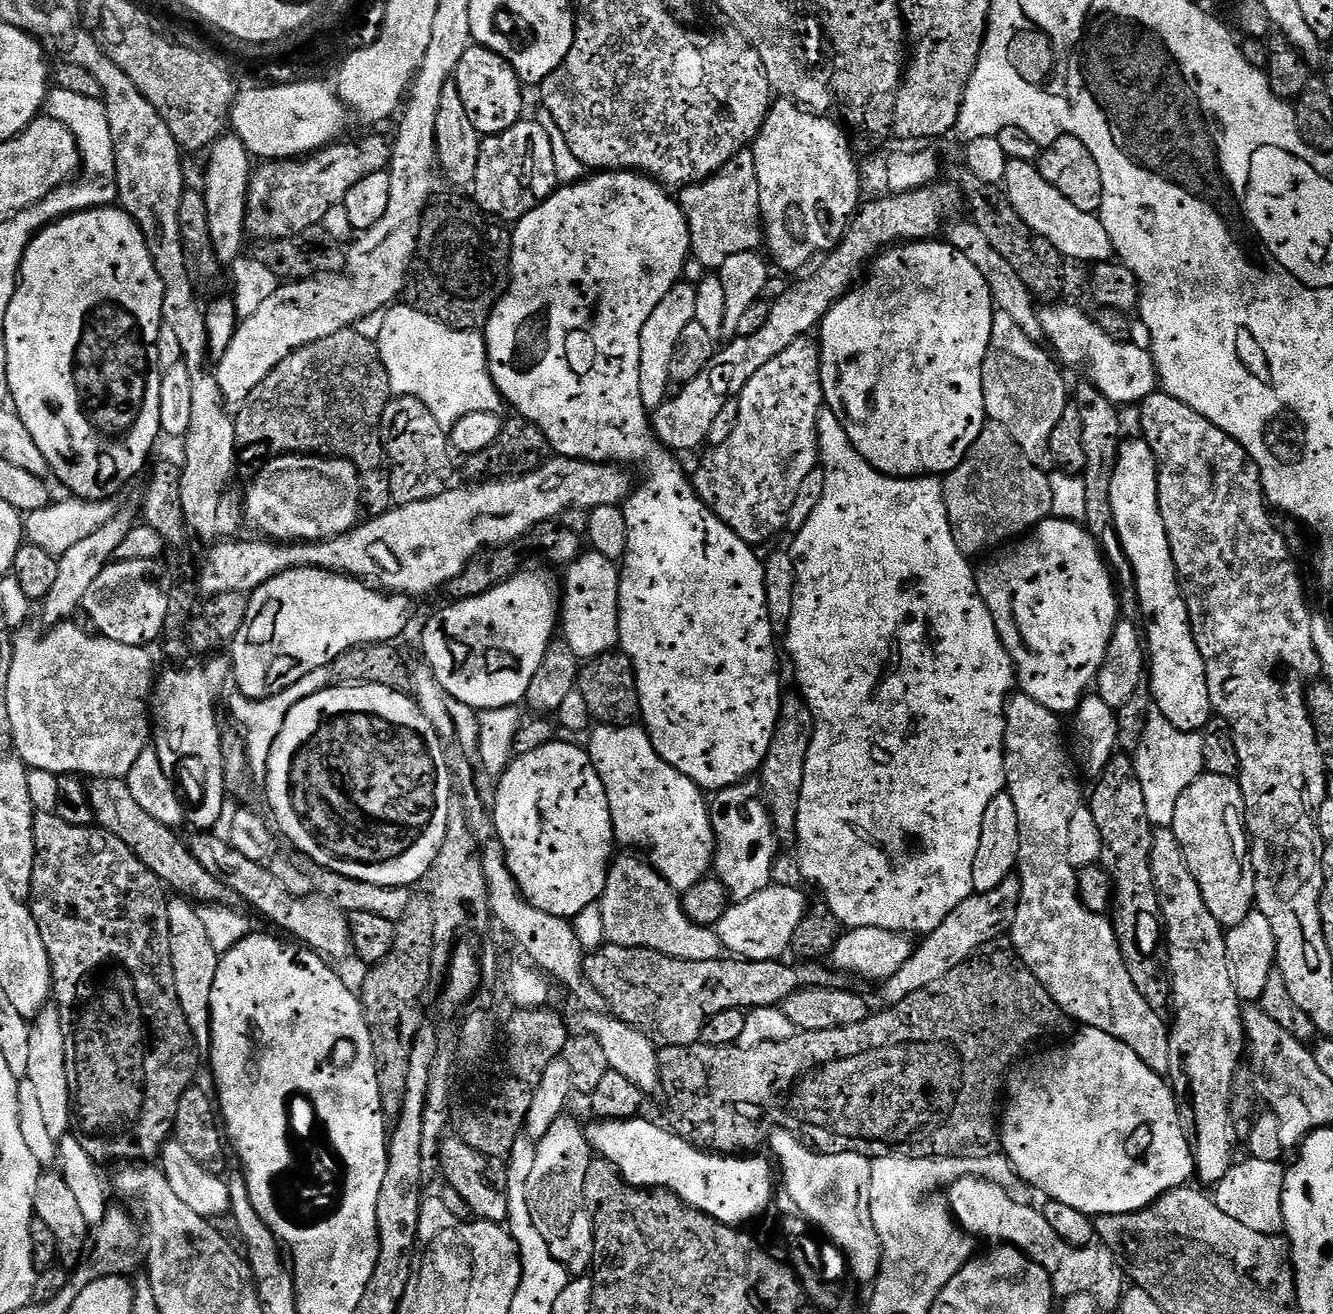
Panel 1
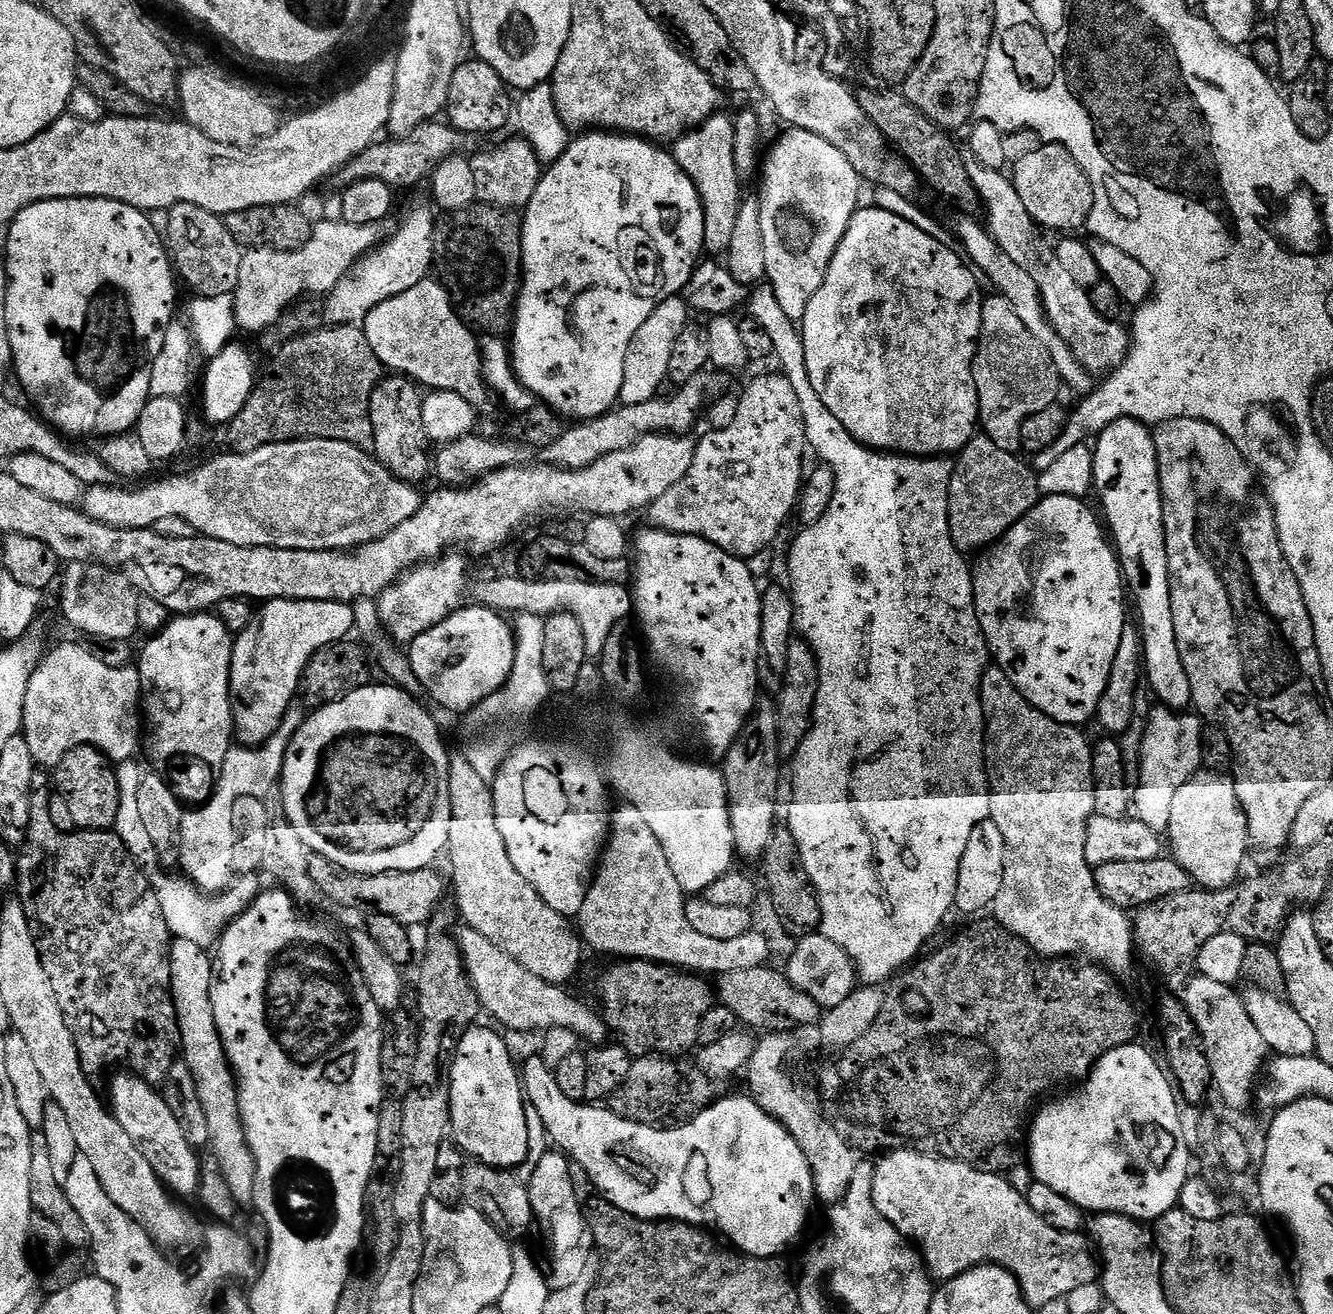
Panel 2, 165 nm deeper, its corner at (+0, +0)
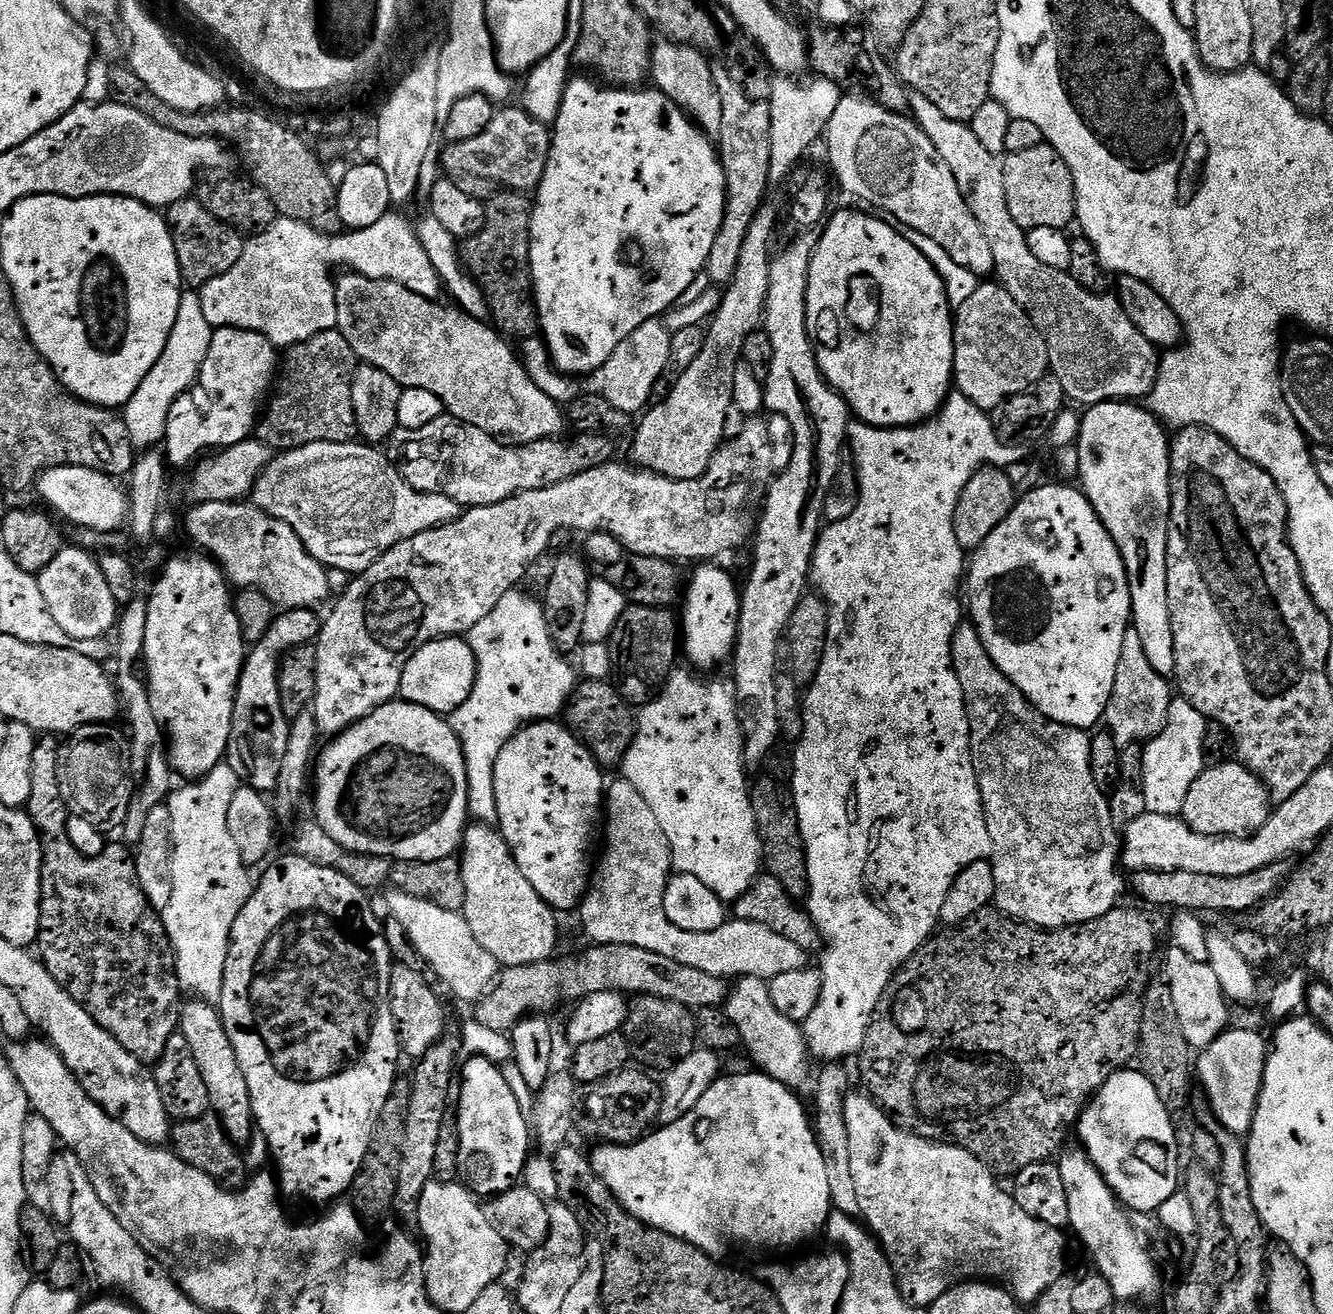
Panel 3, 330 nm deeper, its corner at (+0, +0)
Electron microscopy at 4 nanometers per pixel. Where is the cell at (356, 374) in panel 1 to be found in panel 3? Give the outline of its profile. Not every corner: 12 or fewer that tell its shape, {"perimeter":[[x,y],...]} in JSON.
{"perimeter":[[338,331],[292,344],[255,439],[270,450],[358,436],[358,361]]}

